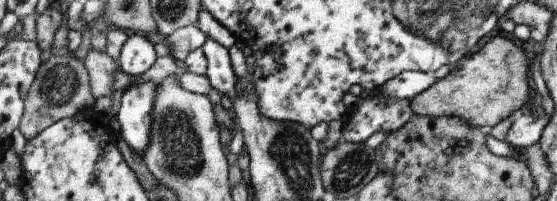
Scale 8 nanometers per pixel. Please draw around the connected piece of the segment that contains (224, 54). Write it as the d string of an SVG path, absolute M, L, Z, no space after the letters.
M208 38L203 46L208 58L208 77L213 88L231 102L238 98L239 77L232 65L230 50Z

